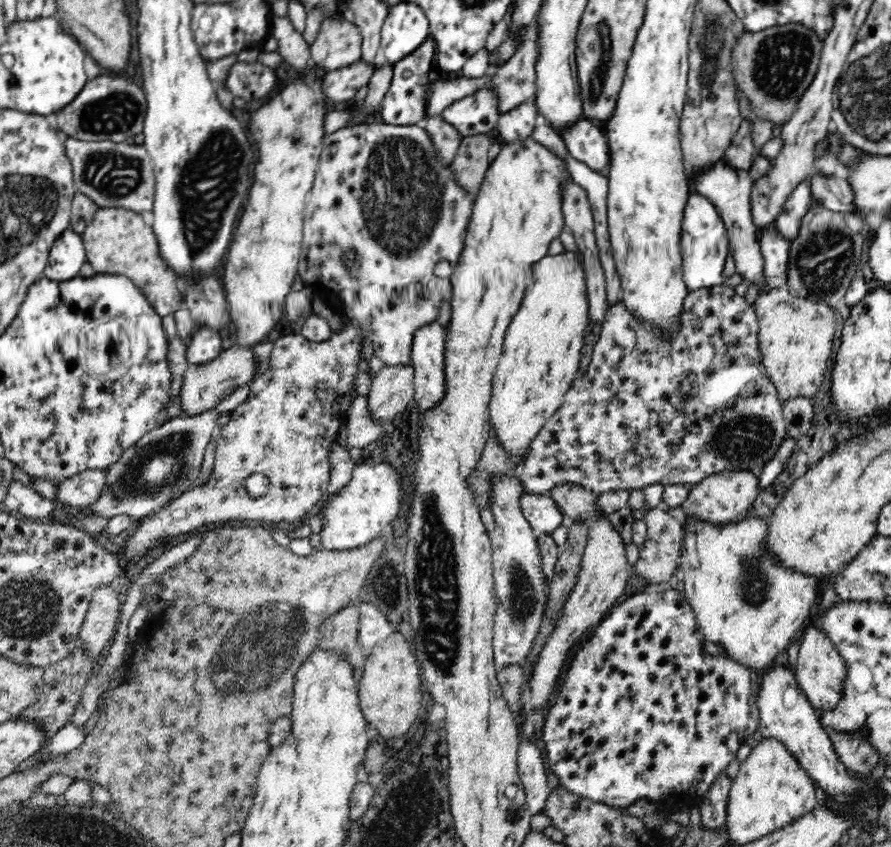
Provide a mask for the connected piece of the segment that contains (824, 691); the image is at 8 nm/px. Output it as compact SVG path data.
M814 624L802 632L802 646L797 664L792 667L800 689L811 702L818 714L830 713L838 709L844 695L844 679L846 678L846 661L840 657L839 651L824 633L820 633Z

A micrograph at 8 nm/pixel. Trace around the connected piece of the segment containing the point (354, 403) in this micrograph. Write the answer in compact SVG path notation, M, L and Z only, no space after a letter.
M354 395L346 412L346 448L366 448L380 434L380 426L369 418L364 396Z

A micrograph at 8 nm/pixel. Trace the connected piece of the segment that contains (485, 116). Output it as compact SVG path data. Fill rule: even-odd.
M482 90L474 97L465 97L448 106L439 116L464 139L491 135L500 115L496 111L496 99L491 90Z

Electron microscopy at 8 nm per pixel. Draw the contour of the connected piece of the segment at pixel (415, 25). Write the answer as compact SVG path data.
M412 2L391 8L381 28L381 45L388 61L398 62L414 50L430 35L427 16L420 6Z

